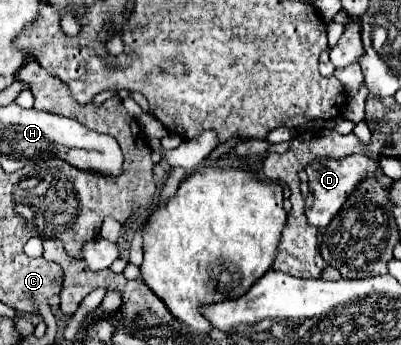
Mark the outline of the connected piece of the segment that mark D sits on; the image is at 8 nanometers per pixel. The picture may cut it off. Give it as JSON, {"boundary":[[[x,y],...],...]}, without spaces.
{"boundary":[[[353,154],[347,158],[337,158],[337,160],[313,160],[307,164],[305,172],[309,176],[309,194],[305,198],[305,216],[307,222],[315,228],[327,226],[333,216],[339,212],[339,208],[345,204],[347,196],[357,188],[359,180],[363,180],[367,174],[375,172],[377,164],[361,154]]]}

